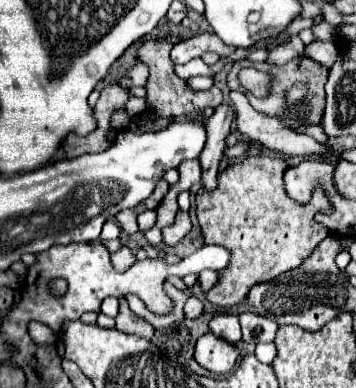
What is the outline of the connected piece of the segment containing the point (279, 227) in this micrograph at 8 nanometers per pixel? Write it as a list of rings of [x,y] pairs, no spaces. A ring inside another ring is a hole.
[[[251,155],[243,159],[241,163],[233,163],[231,167],[223,169],[219,173],[219,187],[215,191],[199,191],[197,193],[197,219],[203,231],[203,239],[207,245],[221,245],[229,249],[231,261],[225,269],[217,271],[219,279],[207,291],[207,301],[219,307],[233,307],[247,299],[247,291],[251,291],[253,285],[265,283],[275,279],[277,275],[291,271],[303,263],[311,255],[311,251],[317,247],[317,243],[327,237],[327,227],[315,221],[314,215],[317,212],[332,213],[333,207],[329,205],[327,197],[321,189],[317,189],[311,197],[311,205],[295,203],[283,183],[283,175],[289,169],[289,163],[281,157],[269,157],[269,155]]]

